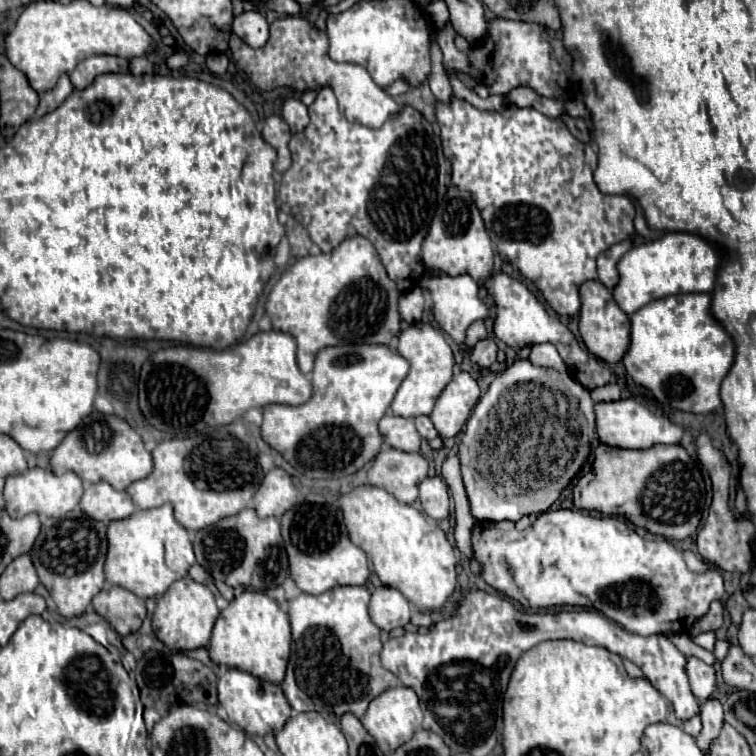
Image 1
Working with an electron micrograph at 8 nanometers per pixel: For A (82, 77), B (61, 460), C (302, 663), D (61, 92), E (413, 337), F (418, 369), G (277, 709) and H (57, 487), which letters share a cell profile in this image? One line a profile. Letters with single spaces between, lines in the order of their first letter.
A
B
C
D
E F
G
H

